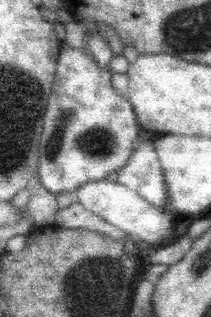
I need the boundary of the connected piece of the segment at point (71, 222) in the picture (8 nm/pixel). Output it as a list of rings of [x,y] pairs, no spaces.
[[[77,202],[64,209],[59,209],[56,213],[54,224],[60,225],[62,228],[84,228],[100,232],[112,237],[114,240],[120,239],[122,241],[126,236],[122,230],[112,226],[112,224],[93,212],[88,212]]]

